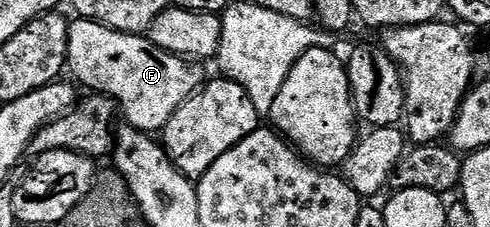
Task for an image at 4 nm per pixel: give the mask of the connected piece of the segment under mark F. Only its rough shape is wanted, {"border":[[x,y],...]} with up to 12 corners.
{"border":[[70,21],[67,68],[162,133],[205,77],[146,35]]}

